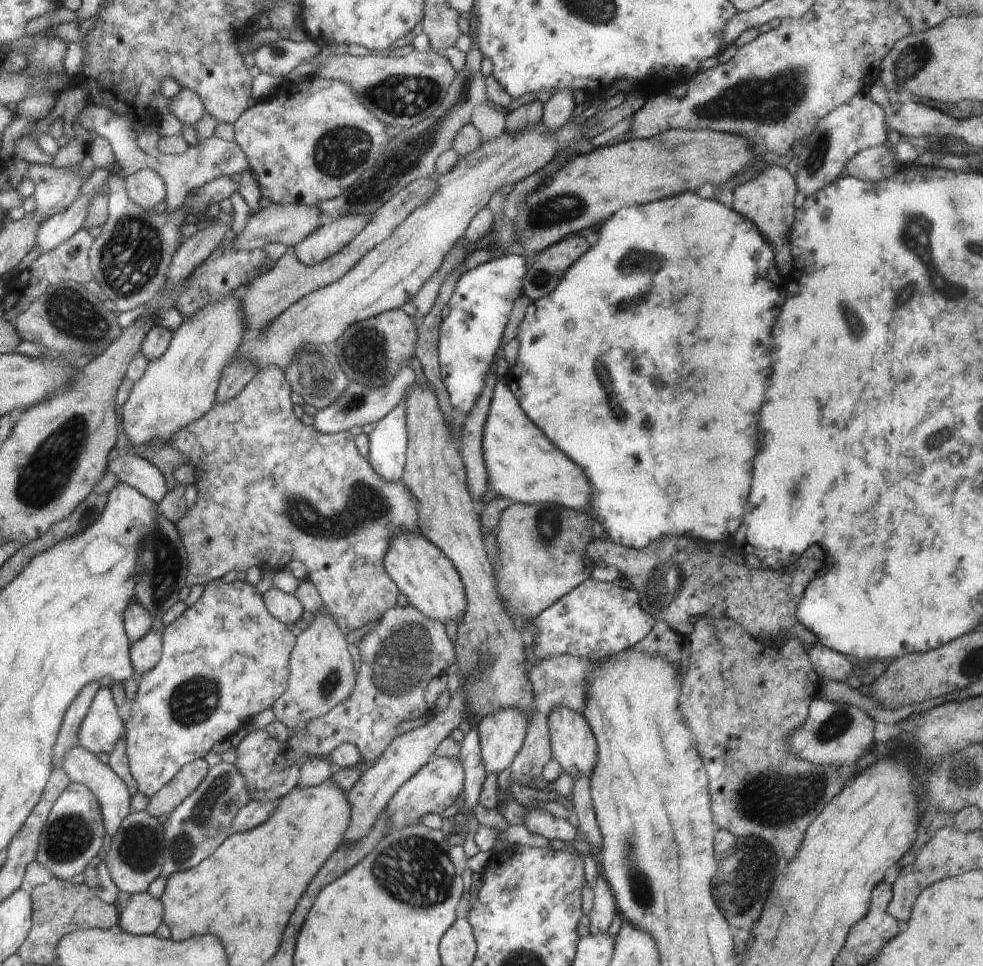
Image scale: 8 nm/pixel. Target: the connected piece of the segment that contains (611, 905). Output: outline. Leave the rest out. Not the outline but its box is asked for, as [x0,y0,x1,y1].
[589,875,618,934]

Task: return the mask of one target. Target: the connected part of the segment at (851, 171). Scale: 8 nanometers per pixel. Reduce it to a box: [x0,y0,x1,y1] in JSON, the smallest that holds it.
[846,145,902,180]

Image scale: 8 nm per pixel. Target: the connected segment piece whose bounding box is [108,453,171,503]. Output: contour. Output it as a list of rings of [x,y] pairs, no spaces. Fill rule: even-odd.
[[[121,453],[110,463],[108,473],[116,474],[122,483],[132,485],[156,502],[161,503],[171,492],[170,490],[168,492],[164,472],[142,456]]]

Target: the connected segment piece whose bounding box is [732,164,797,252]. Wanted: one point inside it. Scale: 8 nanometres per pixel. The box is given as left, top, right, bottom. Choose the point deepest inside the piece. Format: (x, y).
(768, 200)

